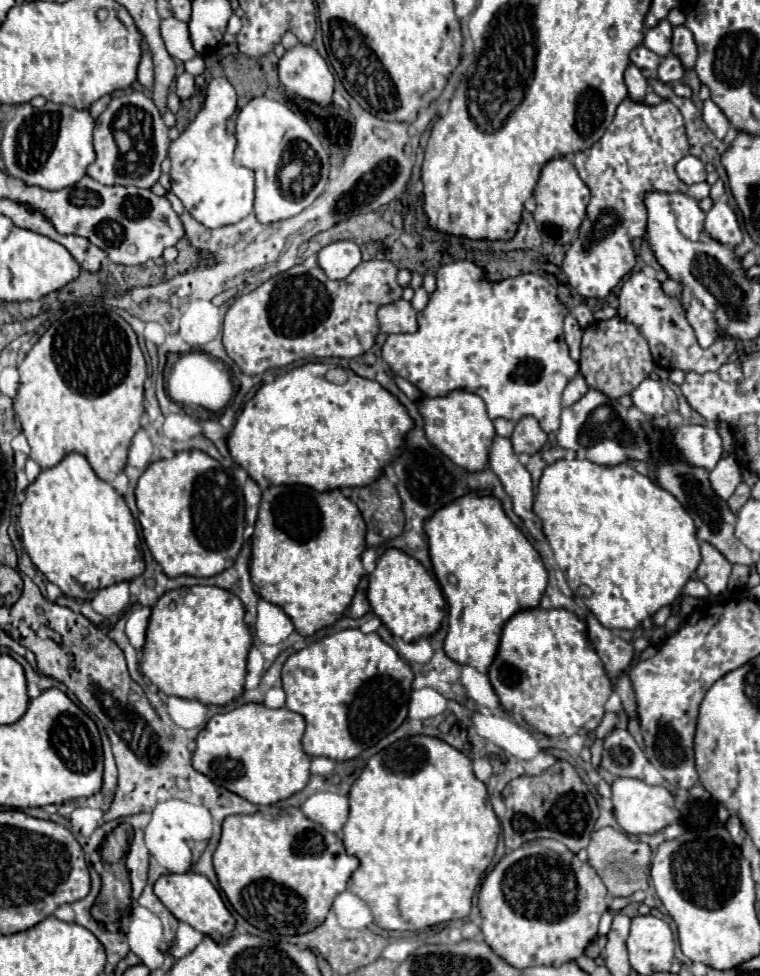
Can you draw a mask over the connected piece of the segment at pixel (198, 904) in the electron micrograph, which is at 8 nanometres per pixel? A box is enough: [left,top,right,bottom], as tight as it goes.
[154,872,236,942]

